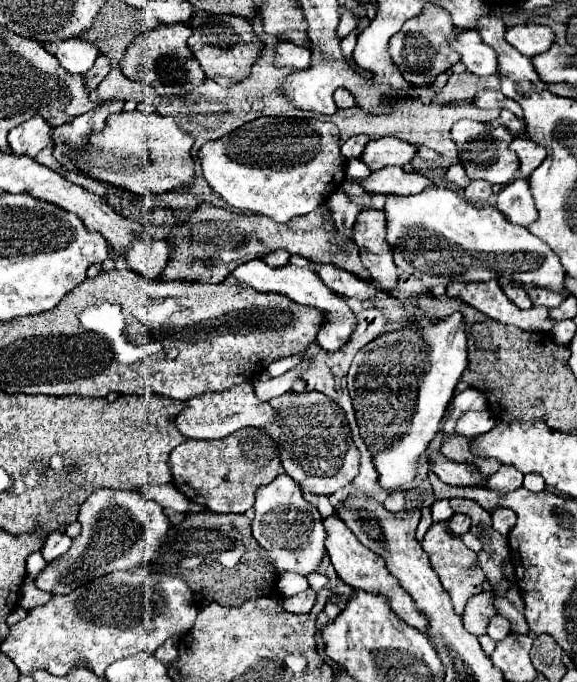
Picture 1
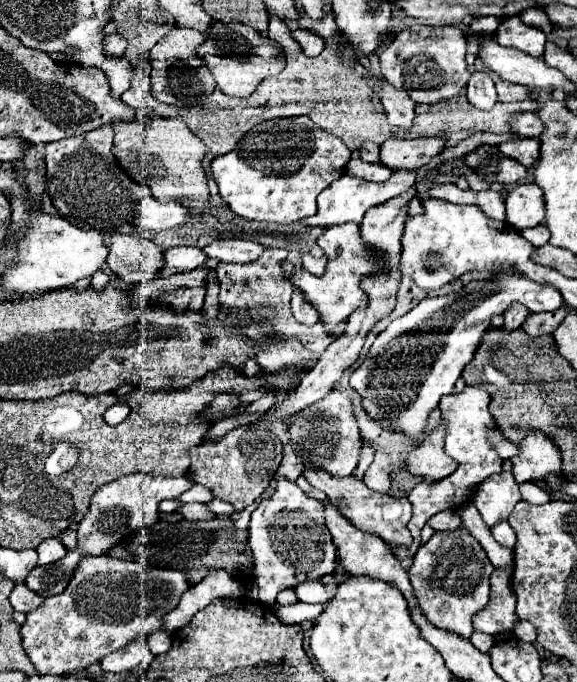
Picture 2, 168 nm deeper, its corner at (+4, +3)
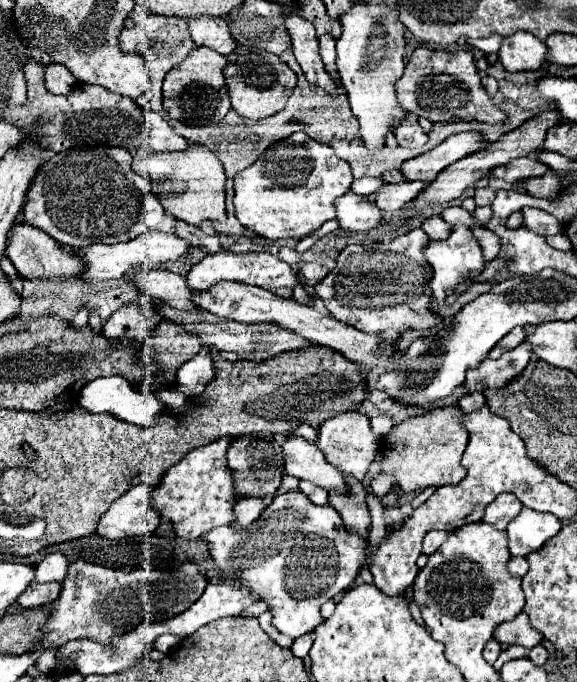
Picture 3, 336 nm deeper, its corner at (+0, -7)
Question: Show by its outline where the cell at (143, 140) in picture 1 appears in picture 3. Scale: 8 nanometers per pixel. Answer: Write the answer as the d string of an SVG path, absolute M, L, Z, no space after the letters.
M199 144L189 146L185 152L153 152L149 148L149 154L145 148L139 148L137 154L133 156L133 170L151 180L153 194L163 204L163 208L177 220L183 220L193 226L201 226L203 222L227 220L225 210L227 176L223 172L223 164L209 148Z

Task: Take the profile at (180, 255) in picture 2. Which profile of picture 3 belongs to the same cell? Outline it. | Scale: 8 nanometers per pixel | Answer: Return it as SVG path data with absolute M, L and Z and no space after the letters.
M229 250L217 252L217 254L207 254L199 264L195 264L189 274L187 274L187 284L197 290L197 292L207 292L213 284L229 280L229 282L243 282L251 286L261 286L265 290L271 290L273 294L281 298L291 298L293 296L293 286L299 284L299 274L293 270L287 262L279 260L277 256L269 252L249 252L249 254L233 254Z

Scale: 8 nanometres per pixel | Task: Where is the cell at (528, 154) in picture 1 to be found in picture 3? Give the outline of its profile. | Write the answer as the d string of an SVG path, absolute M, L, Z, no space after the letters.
M517 158L505 166L499 166L493 170L493 174L509 184L517 184L521 180L533 178L533 176L543 176L549 168L539 162L537 158Z

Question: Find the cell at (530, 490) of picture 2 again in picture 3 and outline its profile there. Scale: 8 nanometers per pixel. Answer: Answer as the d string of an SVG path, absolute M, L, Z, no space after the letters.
M523 508L507 526L511 556L527 556L539 550L551 536L561 530L561 520L549 512Z

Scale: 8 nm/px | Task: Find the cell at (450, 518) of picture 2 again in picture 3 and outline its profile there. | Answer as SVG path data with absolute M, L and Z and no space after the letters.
M439 530L429 532L423 540L423 554L427 554L427 556L433 554L445 542L445 538L447 538L447 532L439 532Z

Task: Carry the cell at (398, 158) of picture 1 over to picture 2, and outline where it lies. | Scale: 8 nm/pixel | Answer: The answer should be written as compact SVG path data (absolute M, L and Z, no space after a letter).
M415 138L415 140L385 140L381 144L379 160L391 170L407 168L417 170L429 166L437 160L437 154L443 150L443 138Z

